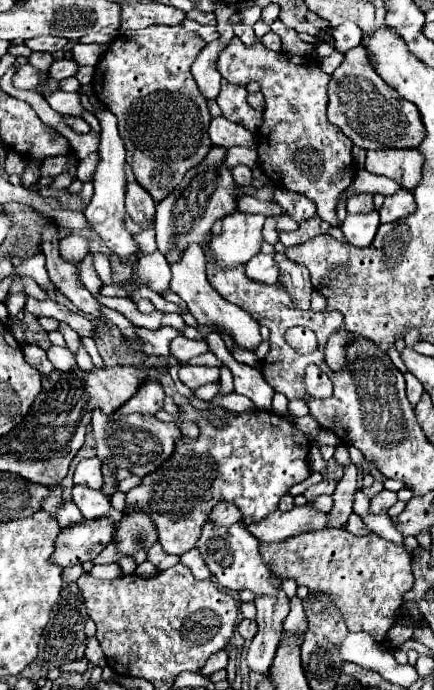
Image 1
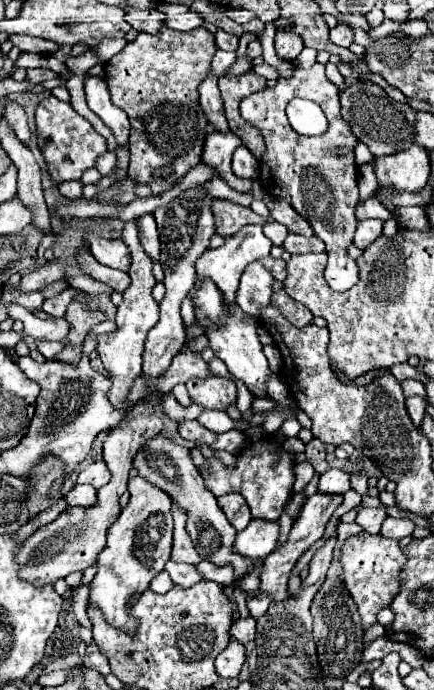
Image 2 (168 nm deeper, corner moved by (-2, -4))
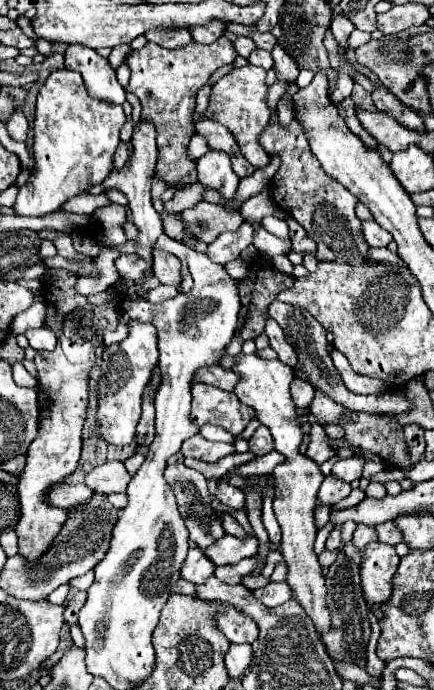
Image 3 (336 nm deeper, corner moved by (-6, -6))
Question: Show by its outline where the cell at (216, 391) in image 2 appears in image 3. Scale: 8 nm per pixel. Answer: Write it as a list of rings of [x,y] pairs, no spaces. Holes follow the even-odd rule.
[[[193,384],[191,422],[195,426],[215,424],[237,436],[255,416],[255,410],[241,404],[235,394],[207,384]]]

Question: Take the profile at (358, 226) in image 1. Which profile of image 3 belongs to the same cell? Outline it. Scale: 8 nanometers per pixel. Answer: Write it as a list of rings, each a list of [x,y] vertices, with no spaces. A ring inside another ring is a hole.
[[[375,220],[363,222],[363,234],[371,246],[387,246],[393,240],[393,236],[387,230],[383,230]]]

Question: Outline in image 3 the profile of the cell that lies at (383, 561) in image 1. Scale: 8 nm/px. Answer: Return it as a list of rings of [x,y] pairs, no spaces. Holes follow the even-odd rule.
[[[373,542],[363,550],[361,586],[371,604],[383,604],[391,598],[391,580],[399,566],[395,546]]]

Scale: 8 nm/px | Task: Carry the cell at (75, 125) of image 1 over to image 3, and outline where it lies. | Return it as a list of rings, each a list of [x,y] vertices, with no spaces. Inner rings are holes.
[[[65,68],[51,72],[37,94],[37,112],[35,112],[35,126],[33,126],[35,166],[27,184],[19,188],[19,196],[13,210],[19,216],[45,216],[59,210],[63,202],[87,190],[89,186],[101,184],[113,170],[113,154],[119,146],[119,130],[123,124],[125,124],[123,108],[119,104],[107,104],[105,100],[95,100],[93,96],[89,96],[87,86],[83,84],[79,72],[65,70]]]

